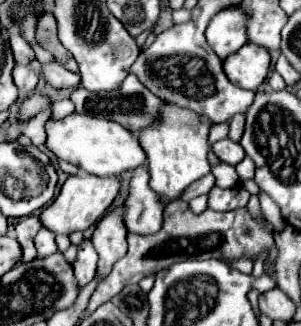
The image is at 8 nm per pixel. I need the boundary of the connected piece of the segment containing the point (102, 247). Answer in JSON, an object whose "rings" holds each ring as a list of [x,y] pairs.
{"rings":[[[122,206],[108,212],[98,224],[92,234],[92,244],[98,252],[98,268],[96,274],[100,282],[110,274],[116,260],[126,254],[126,226],[122,222]]]}

